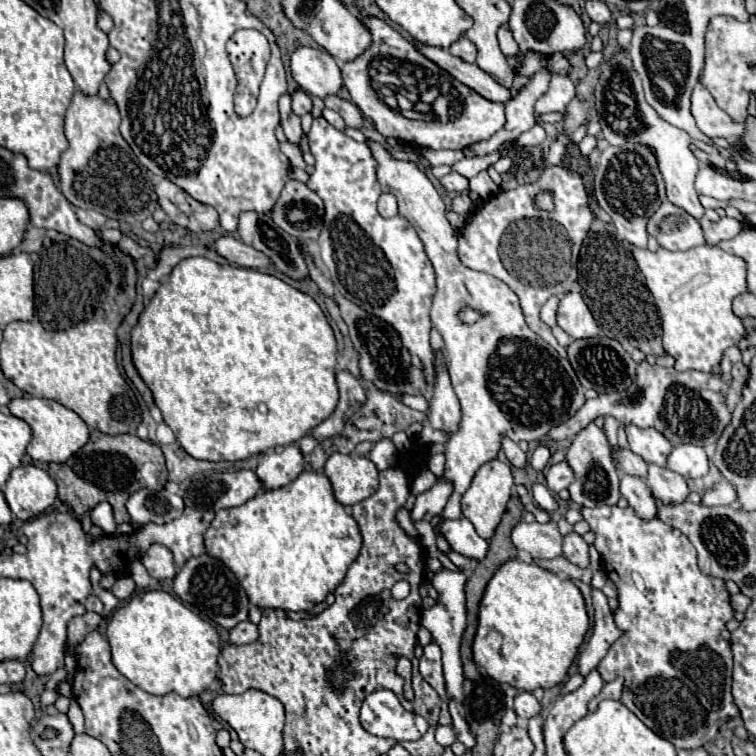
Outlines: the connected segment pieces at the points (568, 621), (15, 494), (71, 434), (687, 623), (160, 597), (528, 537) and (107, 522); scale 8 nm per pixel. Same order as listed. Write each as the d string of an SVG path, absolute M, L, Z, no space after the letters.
M512 559L500 565L486 585L478 611L478 629L472 643L472 657L474 663L498 683L508 683L518 691L534 691L538 687L550 689L562 683L562 679L566 677L568 667L572 665L586 631L586 605L580 589L570 579L560 579L538 565L528 565Z
M26 465L12 471L4 497L17 519L28 521L56 501L56 481L40 467Z
M16 397L8 403L8 409L12 415L24 419L32 427L32 441L28 445L28 455L36 461L44 463L64 463L70 455L74 455L80 447L88 441L88 427L86 423L70 409L60 405L52 399L38 399L38 397Z
M602 505L602 507L594 507L594 509L588 509L588 507L582 507L582 517L584 521L590 525L590 529L596 533L596 541L594 541L594 547L596 551L600 553L602 561L604 561L604 571L606 575L610 577L610 581L616 585L618 589L618 609L614 611L614 623L618 629L622 629L622 637L618 637L612 647L608 649L606 657L598 663L598 673L602 677L624 677L624 689L622 689L622 697L620 701L648 727L652 729L658 737L670 741L676 749L698 749L698 747L704 747L708 741L712 741L720 729L720 725L724 725L728 719L736 717L738 715L738 707L734 705L734 699L732 699L732 651L730 651L730 643L722 639L720 631L724 629L726 621L730 621L734 617L734 611L730 607L730 595L728 591L724 589L724 581L722 579L714 579L714 577L706 577L698 565L696 565L696 549L694 545L690 543L690 539L666 525L664 521L660 521L658 517L652 517L652 519L642 519L634 513L632 507L624 507L620 509L618 505Z
M144 591L132 595L126 605L112 613L112 619L106 627L106 637L110 643L114 667L134 685L152 695L178 693L180 697L192 697L202 693L218 675L216 657L220 653L220 639L216 629L166 591Z
M550 521L546 525L516 525L512 529L516 549L528 551L534 559L552 559L562 555L562 535Z
M98 503L92 511L90 511L90 519L94 525L98 525L106 535L112 535L116 531L116 523L112 517L112 507L108 503Z

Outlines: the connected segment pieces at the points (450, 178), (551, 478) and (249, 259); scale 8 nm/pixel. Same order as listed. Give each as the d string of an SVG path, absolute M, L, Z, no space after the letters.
M448 173L448 175L444 175L444 177L440 179L440 183L442 183L442 187L444 187L446 191L454 191L454 193L462 193L462 191L468 189L468 179L462 177L462 175L458 175L458 173Z
M558 463L558 465L550 465L550 469L546 471L546 483L548 489L558 493L562 489L568 489L568 485L574 481L574 475L570 473L570 467L566 463Z
M232 235L218 237L214 241L212 249L218 255L222 255L224 259L228 259L232 265L238 265L238 267L248 267L248 269L270 267L270 261L268 261L268 257L264 253L258 253L256 249L242 243L240 239L234 239Z

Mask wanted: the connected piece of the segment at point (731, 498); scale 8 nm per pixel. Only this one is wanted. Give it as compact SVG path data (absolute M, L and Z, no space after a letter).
M722 481L722 483L718 483L712 489L702 493L702 505L706 505L706 507L714 507L714 505L734 507L736 505L736 491L730 483Z

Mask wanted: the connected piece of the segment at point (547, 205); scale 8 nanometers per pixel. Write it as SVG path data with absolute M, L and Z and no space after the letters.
M542 191L536 195L536 201L534 201L536 209L542 209L542 211L552 211L554 209L554 201L552 201L552 193L550 191Z

